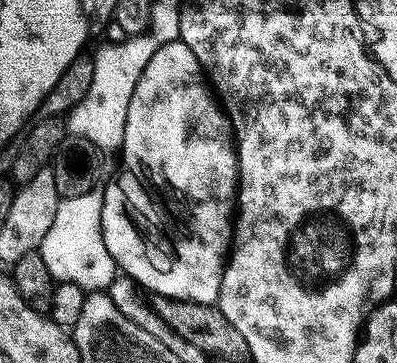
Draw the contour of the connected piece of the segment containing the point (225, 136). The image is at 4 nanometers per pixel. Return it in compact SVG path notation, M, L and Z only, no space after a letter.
M181 41L161 45L145 65L140 80L133 90L125 121L125 135L121 148L123 160L119 163L119 172L104 186L103 208L101 209L101 229L105 248L112 254L116 268L126 278L134 279L140 288L148 287L148 292L168 295L170 299L188 299L194 303L214 304L219 298L223 269L227 266L229 252L233 246L233 220L237 214L237 192L239 190L239 156L237 144L233 138L231 120L227 118L218 98L209 86L209 80L203 66L193 57L193 49Z

